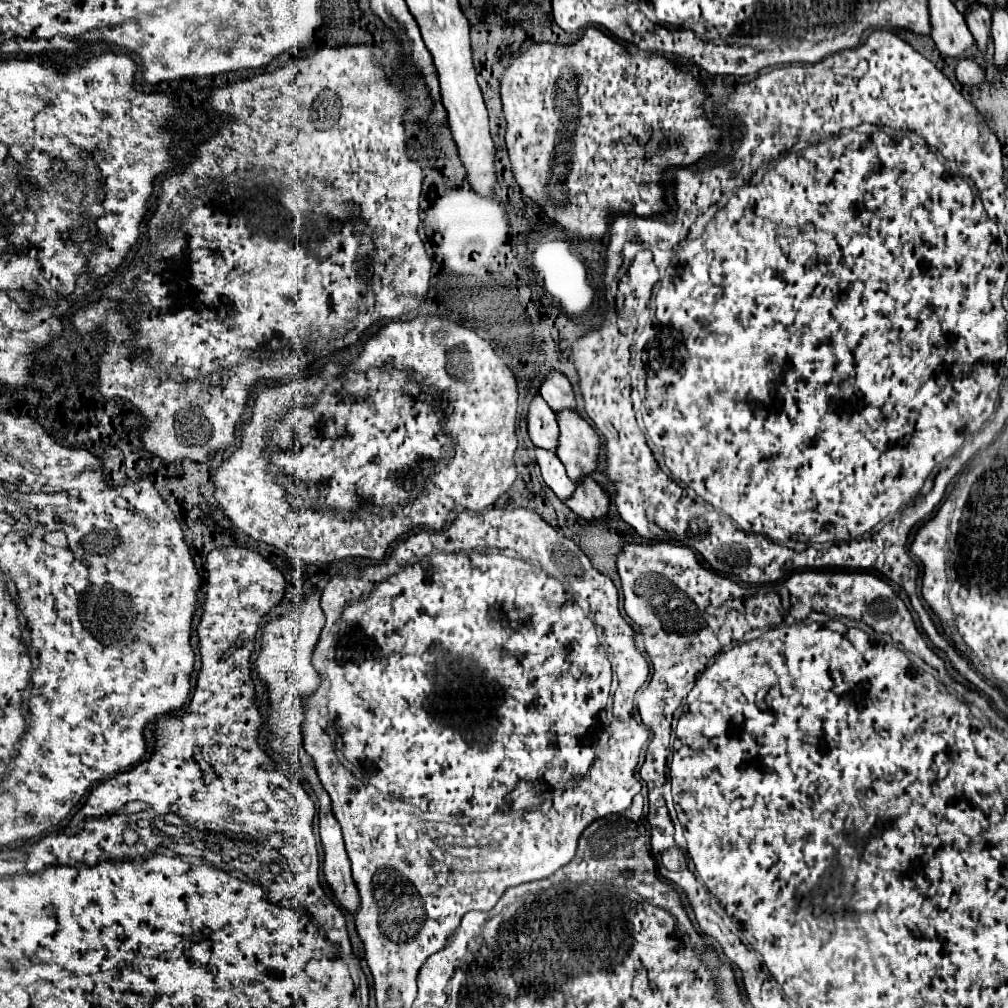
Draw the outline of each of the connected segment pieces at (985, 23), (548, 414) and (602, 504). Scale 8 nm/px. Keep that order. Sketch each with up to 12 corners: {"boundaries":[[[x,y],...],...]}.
{"boundaries":[[[977,3],[967,19],[969,31],[985,53],[991,37],[991,11]],[[535,395],[527,423],[535,447],[555,453],[557,415]],[[585,479],[565,501],[581,519],[603,519],[611,497]]]}

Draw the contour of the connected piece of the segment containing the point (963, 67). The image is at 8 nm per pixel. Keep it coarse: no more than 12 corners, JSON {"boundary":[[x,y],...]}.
{"boundary":[[959,59],[955,75],[967,87],[985,83],[985,71],[973,59]]}

